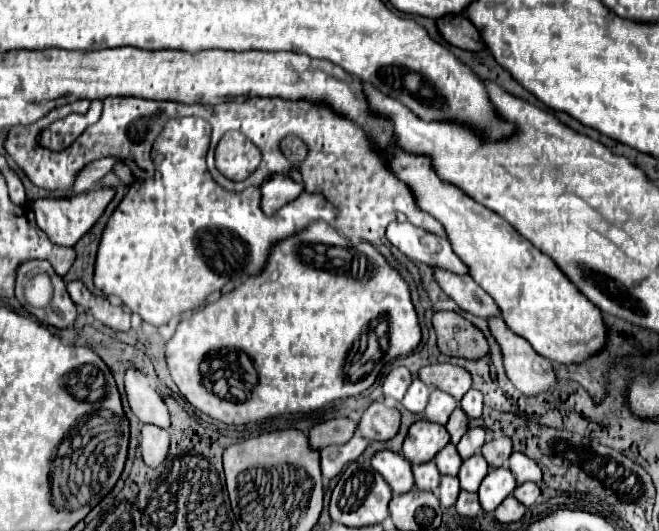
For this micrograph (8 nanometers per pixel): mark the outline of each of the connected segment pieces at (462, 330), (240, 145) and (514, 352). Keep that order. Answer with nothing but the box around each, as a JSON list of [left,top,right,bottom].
[[433,312,489,360],[215,134,261,181],[489,318,557,398]]

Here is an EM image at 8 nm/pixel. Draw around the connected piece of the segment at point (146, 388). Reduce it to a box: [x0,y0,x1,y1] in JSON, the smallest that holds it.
[123,368,169,428]

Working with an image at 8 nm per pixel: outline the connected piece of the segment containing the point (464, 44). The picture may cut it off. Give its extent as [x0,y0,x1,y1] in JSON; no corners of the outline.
[435,14,485,50]

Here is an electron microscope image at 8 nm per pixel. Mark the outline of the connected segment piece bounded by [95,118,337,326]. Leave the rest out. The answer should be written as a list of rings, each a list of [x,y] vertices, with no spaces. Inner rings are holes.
[[[181,118],[181,122],[169,122],[169,126],[165,126],[165,130],[157,136],[157,142],[151,150],[155,176],[136,180],[129,186],[127,196],[121,200],[103,230],[95,264],[95,286],[107,296],[119,296],[131,312],[137,312],[153,326],[167,324],[171,318],[205,304],[207,296],[215,290],[221,290],[229,280],[241,282],[243,276],[261,274],[271,248],[277,242],[299,234],[311,222],[325,220],[327,224],[333,224],[337,220],[337,208],[327,198],[323,198],[323,194],[309,192],[303,192],[273,216],[263,214],[259,206],[259,188],[251,186],[243,192],[227,192],[209,176],[205,164],[207,148],[207,122],[201,122],[201,118]]]

